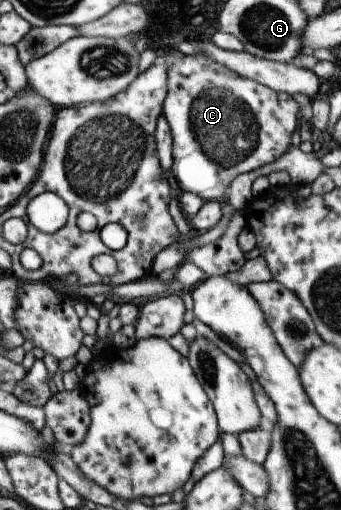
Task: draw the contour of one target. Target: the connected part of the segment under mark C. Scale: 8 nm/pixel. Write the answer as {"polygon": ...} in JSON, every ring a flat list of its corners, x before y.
{"polygon":[[195,47,192,56,170,48,160,61,167,69,167,96,162,116,170,126,173,139,171,170,180,193,190,192,202,201,224,203,233,178,270,164,288,152,292,133,298,124,299,104,292,95,274,91,254,80,239,76,225,65,211,60,202,47]]}

